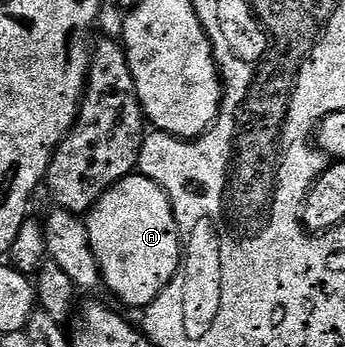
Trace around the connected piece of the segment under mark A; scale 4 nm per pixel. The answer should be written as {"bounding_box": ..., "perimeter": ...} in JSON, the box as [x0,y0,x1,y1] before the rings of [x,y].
{"bounding_box":[86,172,182,308],"perimeter":[[[133,172],[108,189],[93,204],[86,215],[90,248],[94,252],[96,262],[100,265],[100,276],[103,285],[128,306],[147,308],[157,296],[170,284],[176,274],[182,257],[182,239],[180,226],[172,214],[172,205],[166,192],[154,180],[145,174]]]}

